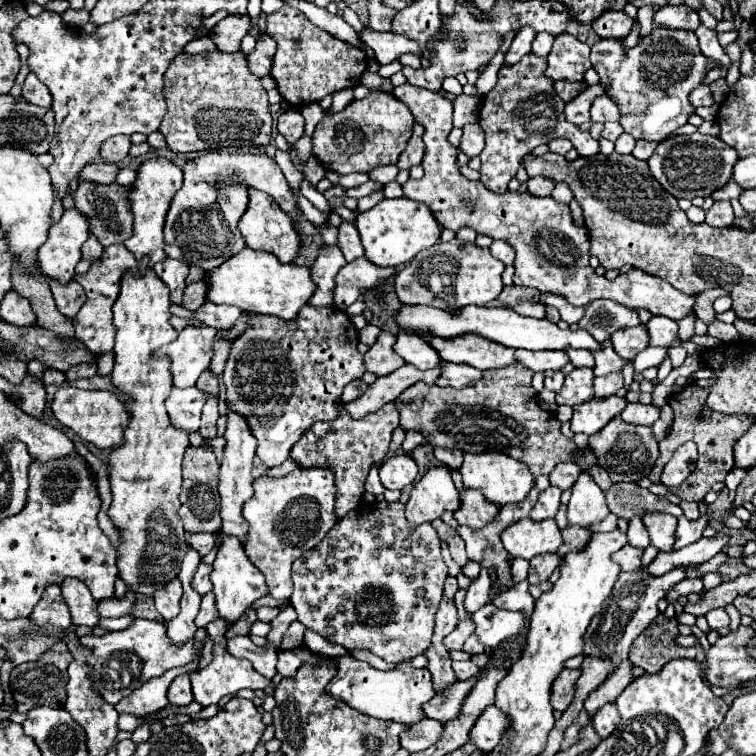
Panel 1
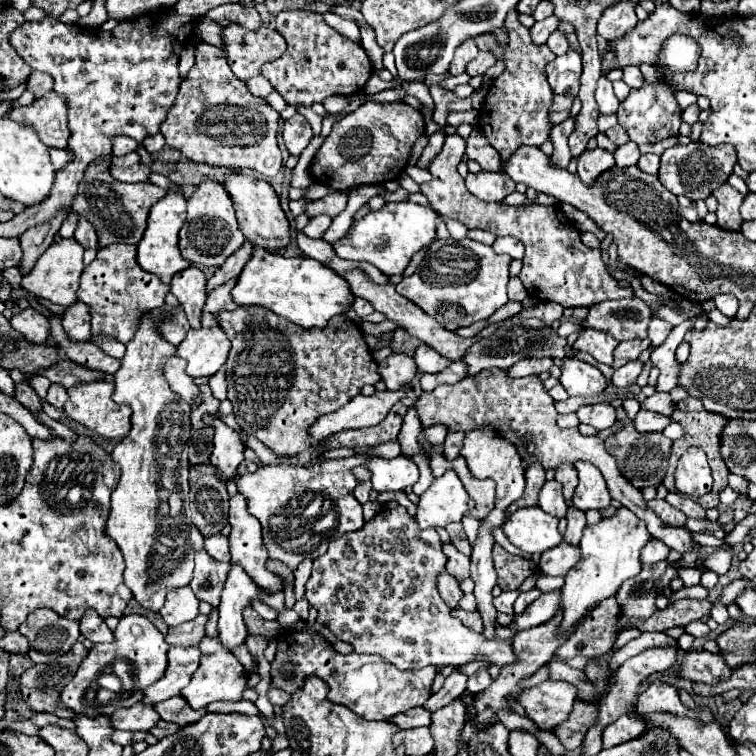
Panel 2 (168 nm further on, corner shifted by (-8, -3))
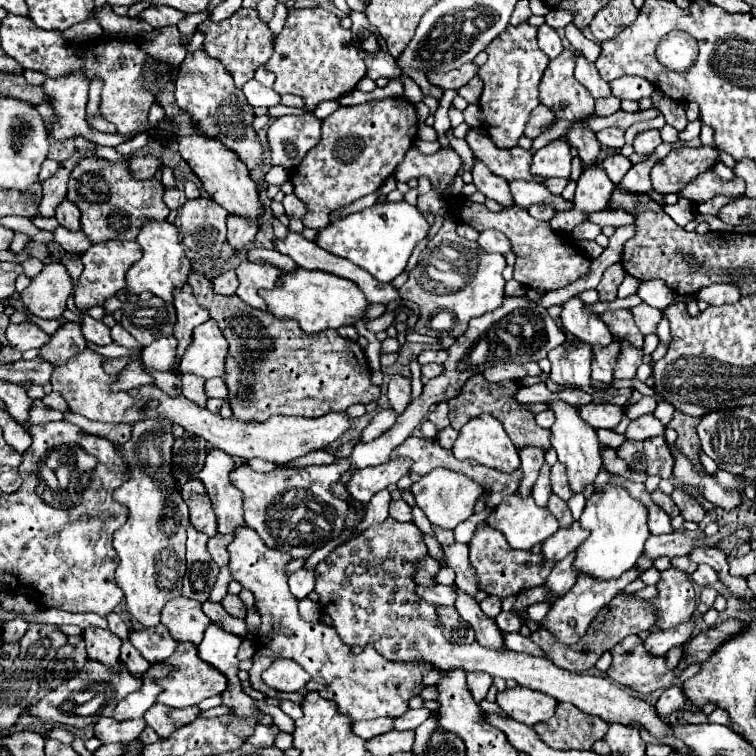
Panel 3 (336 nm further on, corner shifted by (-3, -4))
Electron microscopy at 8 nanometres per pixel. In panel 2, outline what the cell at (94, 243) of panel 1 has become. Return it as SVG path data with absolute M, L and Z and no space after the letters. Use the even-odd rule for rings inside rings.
M81 217L79 225L75 229L75 239L85 247L85 249L99 249L99 241L97 241L97 233L93 229L93 225Z

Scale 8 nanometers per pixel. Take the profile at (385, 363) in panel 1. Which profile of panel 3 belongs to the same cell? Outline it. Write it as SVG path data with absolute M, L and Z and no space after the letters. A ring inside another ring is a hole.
M392 376L390 378L390 384L388 384L388 400L390 400L390 406L394 408L394 412L402 414L408 404L410 404L410 380L404 378L404 376Z

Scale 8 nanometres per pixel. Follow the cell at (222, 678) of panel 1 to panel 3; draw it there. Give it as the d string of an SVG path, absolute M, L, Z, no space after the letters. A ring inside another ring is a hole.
M182 642L178 644L178 648L174 650L174 656L170 656L170 660L162 660L162 664L172 666L172 670L164 676L154 680L156 684L162 686L162 692L158 696L158 702L172 706L172 708L188 708L188 706L196 706L200 700L222 694L226 690L226 676L222 676L218 670L214 670L210 664L202 662L198 658L198 650L194 644L190 642Z

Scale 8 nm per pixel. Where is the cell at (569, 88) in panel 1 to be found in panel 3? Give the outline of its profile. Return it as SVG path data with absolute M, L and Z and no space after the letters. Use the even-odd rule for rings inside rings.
M542 104L536 106L534 112L530 114L530 120L528 120L528 124L526 124L524 136L528 136L528 138L534 140L536 136L540 136L540 134L544 132L544 128L546 128L550 122L554 122L554 112L550 112L550 108L544 108Z

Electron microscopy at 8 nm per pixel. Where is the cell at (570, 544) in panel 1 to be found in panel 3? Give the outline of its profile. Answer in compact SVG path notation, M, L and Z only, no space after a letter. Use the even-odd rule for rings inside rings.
M552 494L546 508L558 518L558 522L560 522L562 528L568 528L568 524L574 522L574 518L572 518L572 514L570 514L570 510L568 510L568 504L566 504L564 500L558 500L558 496Z

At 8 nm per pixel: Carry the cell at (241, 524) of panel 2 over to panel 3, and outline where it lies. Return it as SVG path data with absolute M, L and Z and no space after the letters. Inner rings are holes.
M238 528L234 540L228 546L228 552L232 578L254 594L254 610L260 614L260 626L256 632L256 654L252 658L252 668L248 670L252 688L264 692L270 698L292 700L298 704L302 702L304 694L318 692L322 698L336 702L338 712L350 716L352 720L372 720L380 716L398 718L408 710L408 700L422 690L418 682L426 672L432 670L432 664L416 660L400 664L386 660L374 650L372 644L364 646L360 654L354 654L352 646L344 644L334 628L322 622L302 620L298 612L298 600L288 588L286 564L290 562L290 556L266 548L266 544L262 544L260 536L252 528ZM278 658L294 660L310 674L310 682L302 688L302 692L280 692L262 682L260 674Z

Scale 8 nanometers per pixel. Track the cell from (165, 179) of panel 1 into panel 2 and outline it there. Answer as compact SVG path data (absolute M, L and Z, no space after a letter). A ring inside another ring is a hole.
M167 189L167 195L163 199L159 199L151 207L145 235L137 245L137 261L139 261L139 265L145 271L157 275L163 283L169 283L175 273L179 273L179 271L189 267L189 261L185 261L181 257L179 247L177 247L177 239L179 239L177 233L179 233L183 221L185 221L185 197L183 197L183 193L177 193L175 189Z

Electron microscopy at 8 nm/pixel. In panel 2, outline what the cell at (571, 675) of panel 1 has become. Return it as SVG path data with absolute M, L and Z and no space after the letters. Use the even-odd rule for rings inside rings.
M547 679L537 687L521 691L519 703L525 707L527 717L533 719L539 729L551 731L567 719L575 697L575 687L571 687L571 683L555 683L553 679Z

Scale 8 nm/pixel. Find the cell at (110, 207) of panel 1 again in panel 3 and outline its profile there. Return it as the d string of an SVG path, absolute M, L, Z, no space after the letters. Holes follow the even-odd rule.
M88 156L78 162L68 180L68 200L82 212L82 230L92 244L106 240L136 240L138 232L148 220L166 220L168 206L162 202L164 186L160 180L136 180L128 170L128 160L120 162Z

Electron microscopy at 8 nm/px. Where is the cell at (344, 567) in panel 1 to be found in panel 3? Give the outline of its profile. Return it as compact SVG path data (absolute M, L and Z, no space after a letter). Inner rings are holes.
M388 518L382 524L364 530L358 538L334 548L328 558L316 566L316 592L320 594L320 608L334 620L334 628L346 644L374 644L376 650L388 660L424 660L438 670L482 670L504 680L512 678L522 686L546 692L558 702L570 702L582 712L600 716L610 724L618 722L628 726L630 722L640 722L652 732L652 736L660 738L682 754L688 752L688 748L668 732L666 720L658 716L650 704L632 698L626 688L608 678L574 674L558 668L548 658L514 650L488 650L476 642L470 646L450 644L442 634L442 626L436 622L436 606L420 600L414 592L414 560L424 558L426 554L428 548L422 542L422 532L416 524Z

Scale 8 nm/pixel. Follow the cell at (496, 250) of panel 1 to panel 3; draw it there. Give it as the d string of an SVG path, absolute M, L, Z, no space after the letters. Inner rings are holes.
M484 230L484 232L480 232L478 244L486 252L498 252L498 254L510 252L510 240L506 236L502 236L502 232L498 232L498 230Z

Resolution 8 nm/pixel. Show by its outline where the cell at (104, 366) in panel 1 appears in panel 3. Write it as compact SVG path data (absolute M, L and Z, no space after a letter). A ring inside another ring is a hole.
M82 314L82 334L86 340L94 342L96 346L108 346L112 342L110 328L102 320L94 320Z

